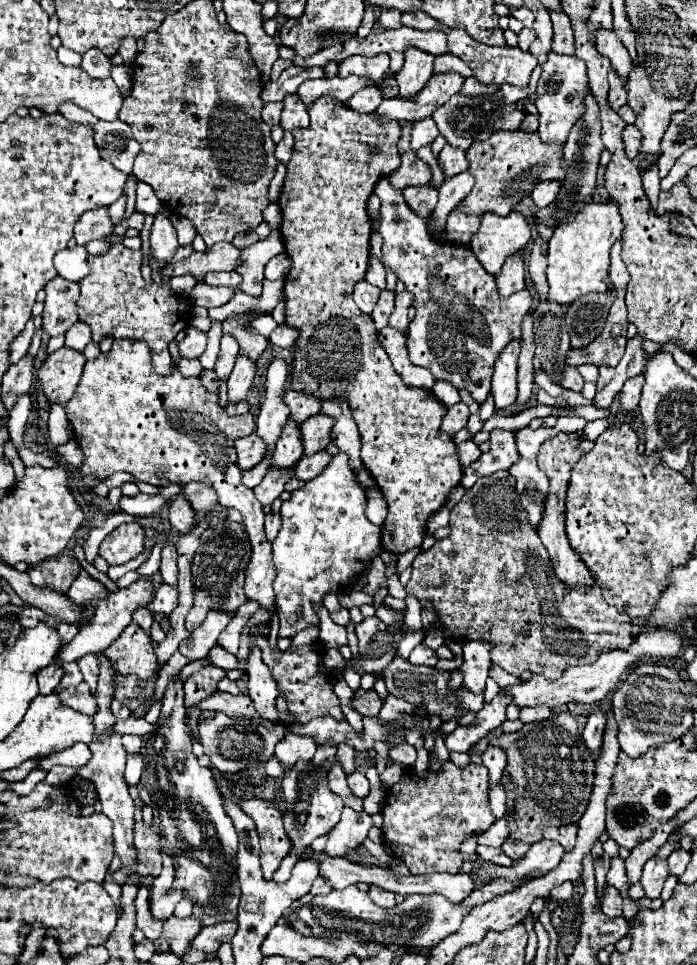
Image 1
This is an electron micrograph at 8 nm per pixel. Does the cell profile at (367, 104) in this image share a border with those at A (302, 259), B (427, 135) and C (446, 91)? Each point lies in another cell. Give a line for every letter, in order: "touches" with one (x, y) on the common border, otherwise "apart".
A: touches (358, 111)
B: apart
C: touches (377, 106)

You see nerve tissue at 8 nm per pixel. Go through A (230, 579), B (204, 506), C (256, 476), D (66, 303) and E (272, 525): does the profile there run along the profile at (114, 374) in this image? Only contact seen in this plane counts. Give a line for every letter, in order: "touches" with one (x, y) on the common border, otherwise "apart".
A: touches (249, 559)
B: touches (210, 486)
C: touches (244, 483)
D: apart
E: touches (265, 531)

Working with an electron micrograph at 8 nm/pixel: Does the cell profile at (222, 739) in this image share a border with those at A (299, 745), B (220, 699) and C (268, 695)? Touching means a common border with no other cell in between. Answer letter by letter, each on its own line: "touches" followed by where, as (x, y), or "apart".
A: touches (279, 742)
B: touches (232, 716)
C: touches (268, 720)

